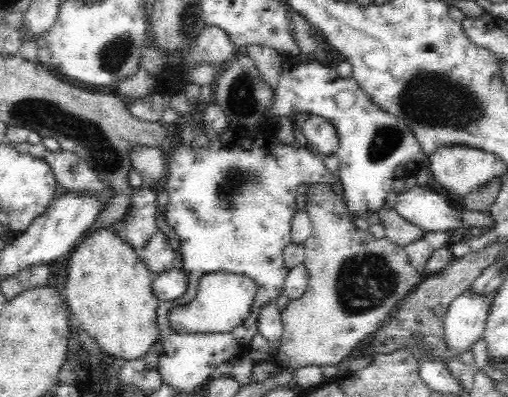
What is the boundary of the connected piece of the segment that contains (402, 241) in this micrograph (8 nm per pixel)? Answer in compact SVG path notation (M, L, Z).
M392 205L380 213L380 225L384 225L386 239L390 239L394 245L404 247L404 249L410 243L414 243L420 237L424 237L424 233L420 231L420 227L416 227L416 225L408 223L406 219L402 219L400 213Z

